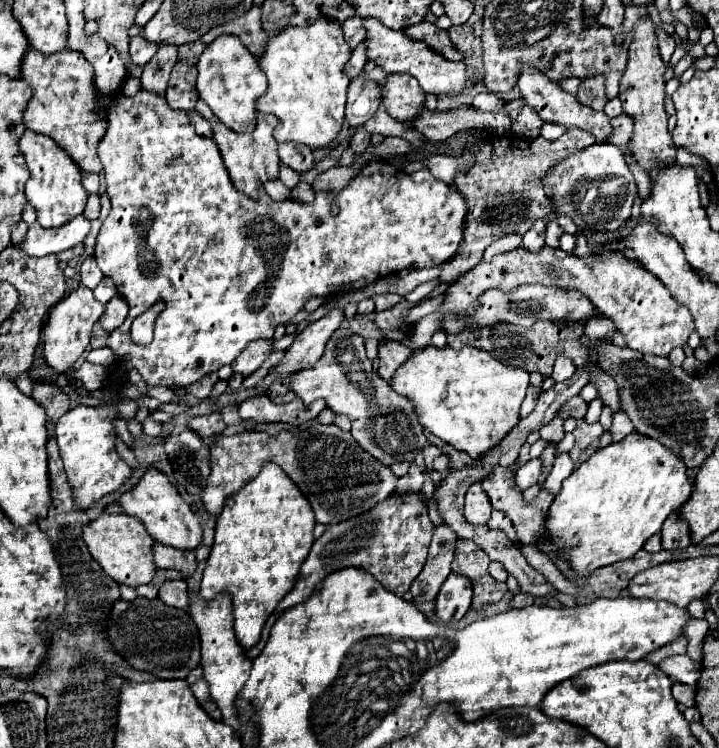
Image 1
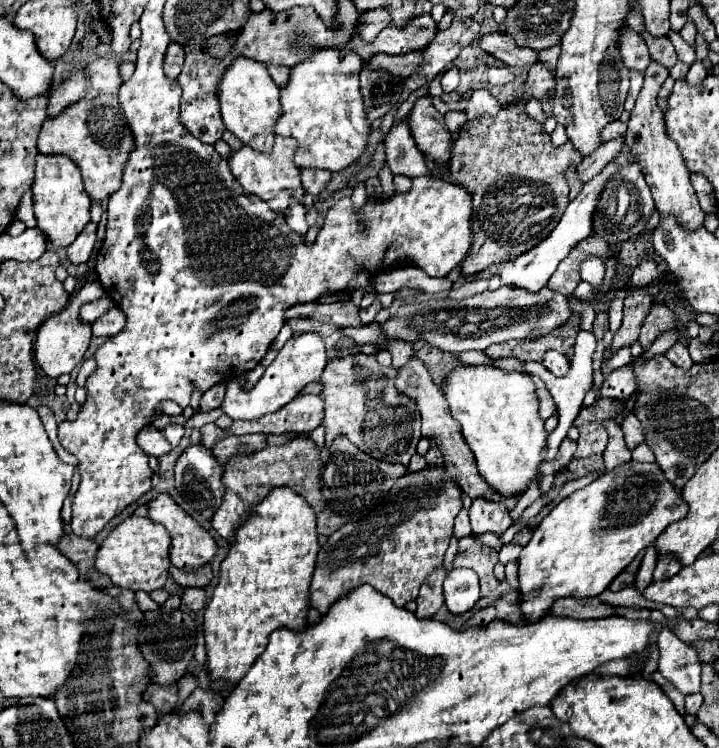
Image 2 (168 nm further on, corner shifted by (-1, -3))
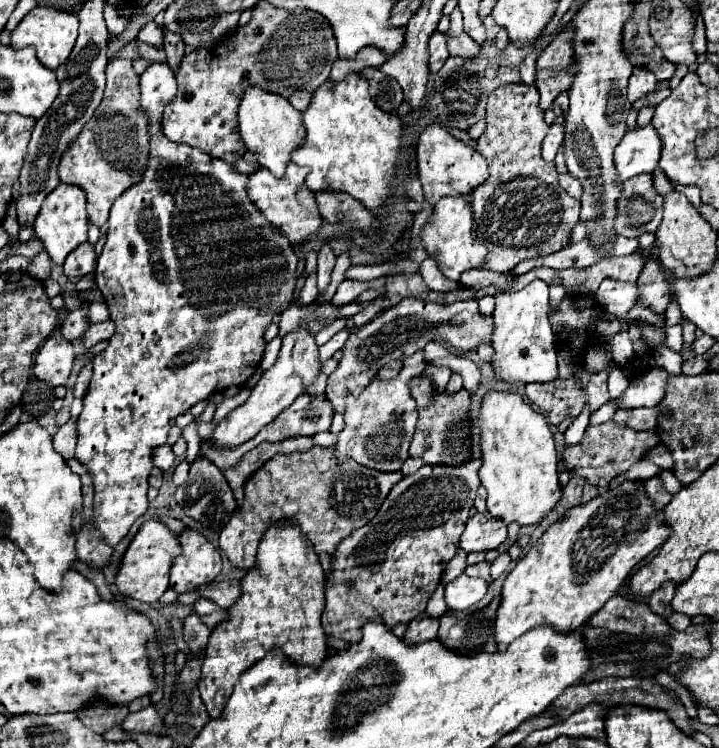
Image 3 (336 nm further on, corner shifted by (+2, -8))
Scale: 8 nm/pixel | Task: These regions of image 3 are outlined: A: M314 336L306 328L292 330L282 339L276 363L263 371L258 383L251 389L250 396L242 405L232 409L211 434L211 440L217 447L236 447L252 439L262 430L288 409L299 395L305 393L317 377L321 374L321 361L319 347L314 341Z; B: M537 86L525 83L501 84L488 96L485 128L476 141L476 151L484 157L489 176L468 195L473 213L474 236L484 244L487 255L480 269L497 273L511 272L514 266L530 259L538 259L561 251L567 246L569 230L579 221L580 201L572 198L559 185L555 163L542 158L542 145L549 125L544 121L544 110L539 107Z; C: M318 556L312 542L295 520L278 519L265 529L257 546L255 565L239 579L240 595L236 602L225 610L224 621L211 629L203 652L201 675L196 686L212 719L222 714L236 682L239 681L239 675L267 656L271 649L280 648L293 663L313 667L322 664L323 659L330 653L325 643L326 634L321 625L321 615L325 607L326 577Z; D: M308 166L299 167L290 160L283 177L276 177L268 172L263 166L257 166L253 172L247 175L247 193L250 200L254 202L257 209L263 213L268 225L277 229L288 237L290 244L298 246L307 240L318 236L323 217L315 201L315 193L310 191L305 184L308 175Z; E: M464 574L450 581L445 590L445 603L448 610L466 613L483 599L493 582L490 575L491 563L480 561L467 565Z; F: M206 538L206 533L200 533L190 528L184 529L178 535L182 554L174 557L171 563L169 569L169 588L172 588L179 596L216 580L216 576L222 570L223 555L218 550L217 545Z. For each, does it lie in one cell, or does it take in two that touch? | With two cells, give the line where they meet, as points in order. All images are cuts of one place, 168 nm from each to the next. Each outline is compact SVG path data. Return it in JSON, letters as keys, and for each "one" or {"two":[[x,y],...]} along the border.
{"A":"one","B":"one","C":"one","D":"one","E":{"two":[[464,574],[479,577],[488,584]]},"F":"one"}

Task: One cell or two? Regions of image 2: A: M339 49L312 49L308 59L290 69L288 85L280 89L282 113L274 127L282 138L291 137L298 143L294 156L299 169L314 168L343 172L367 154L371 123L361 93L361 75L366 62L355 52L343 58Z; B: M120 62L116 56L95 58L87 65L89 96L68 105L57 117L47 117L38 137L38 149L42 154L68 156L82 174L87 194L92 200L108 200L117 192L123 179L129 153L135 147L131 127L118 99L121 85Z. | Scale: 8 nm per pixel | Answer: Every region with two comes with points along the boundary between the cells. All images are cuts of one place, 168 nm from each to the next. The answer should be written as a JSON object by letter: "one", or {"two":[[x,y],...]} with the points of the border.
{"A":"one","B":"one"}

